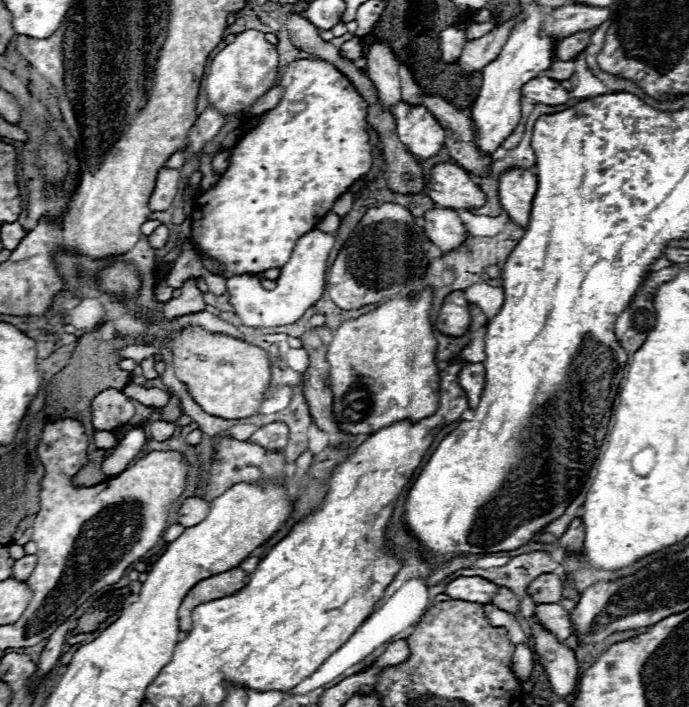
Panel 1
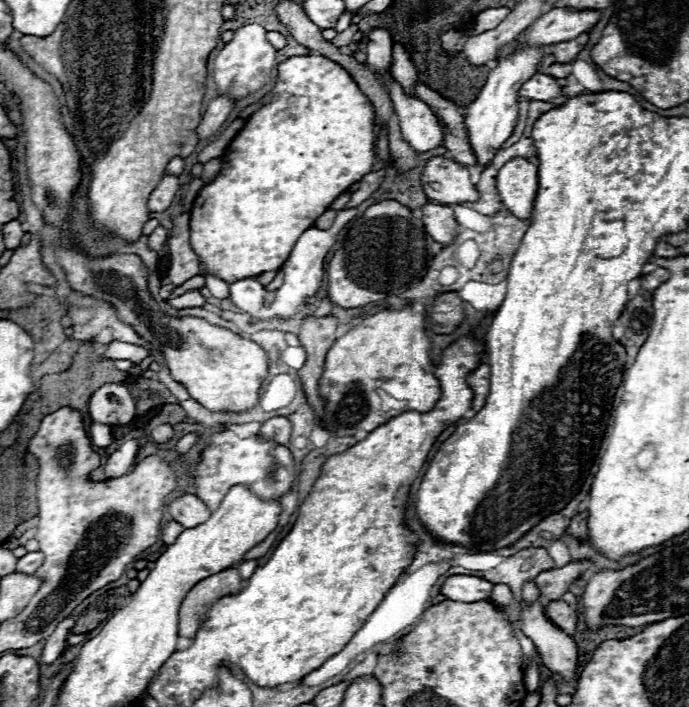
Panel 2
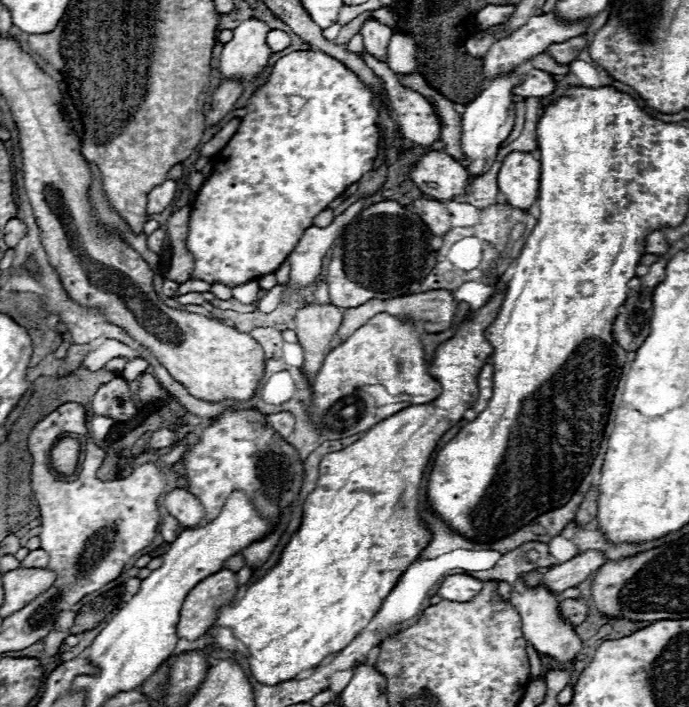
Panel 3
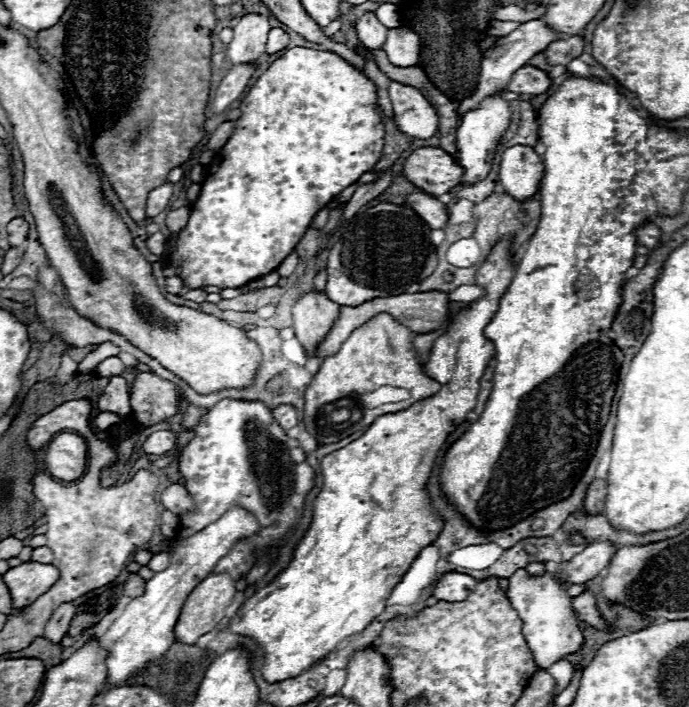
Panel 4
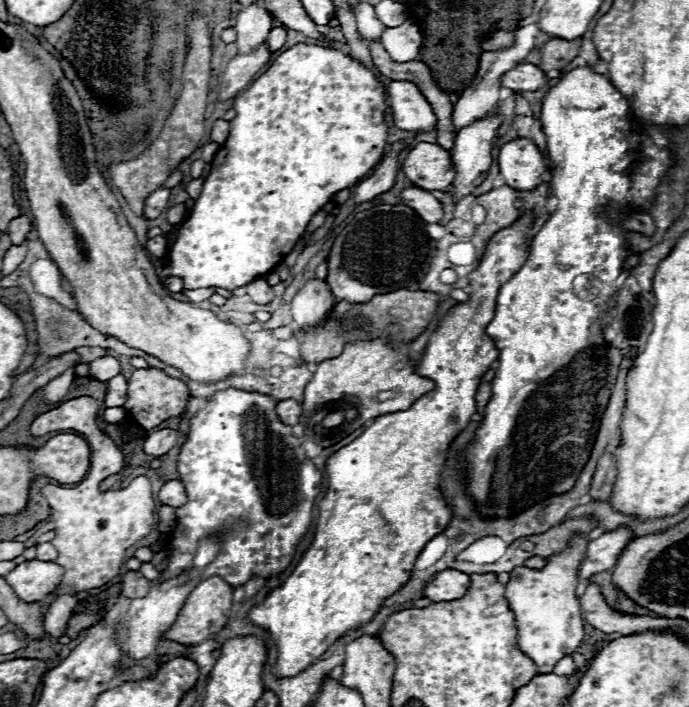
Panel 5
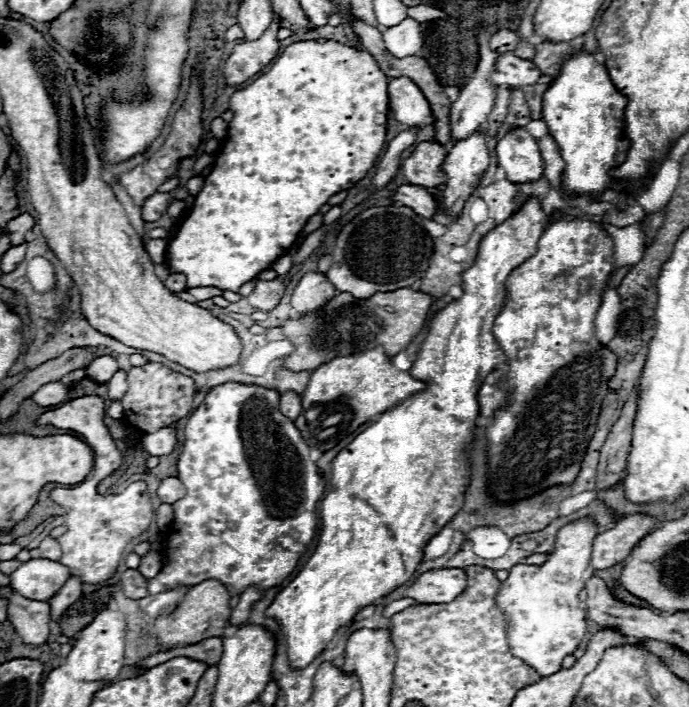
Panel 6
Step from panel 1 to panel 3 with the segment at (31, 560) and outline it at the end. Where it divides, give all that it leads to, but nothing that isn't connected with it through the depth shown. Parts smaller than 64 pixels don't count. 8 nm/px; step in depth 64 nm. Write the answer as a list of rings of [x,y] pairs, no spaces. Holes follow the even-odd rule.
[[[38,548],[38,550],[32,550],[32,552],[20,562],[20,566],[26,566],[26,568],[44,568],[44,566],[48,566],[48,560],[50,560],[50,556],[46,554],[46,550]]]

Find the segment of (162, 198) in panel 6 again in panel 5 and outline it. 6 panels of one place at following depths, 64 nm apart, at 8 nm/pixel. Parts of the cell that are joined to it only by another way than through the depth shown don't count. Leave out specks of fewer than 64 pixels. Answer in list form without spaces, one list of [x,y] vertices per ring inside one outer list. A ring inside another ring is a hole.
[[[158,188],[156,192],[152,192],[152,194],[146,198],[142,216],[144,216],[146,220],[154,220],[154,218],[158,218],[158,216],[168,208],[168,200],[170,200],[170,190],[166,190],[166,188]]]

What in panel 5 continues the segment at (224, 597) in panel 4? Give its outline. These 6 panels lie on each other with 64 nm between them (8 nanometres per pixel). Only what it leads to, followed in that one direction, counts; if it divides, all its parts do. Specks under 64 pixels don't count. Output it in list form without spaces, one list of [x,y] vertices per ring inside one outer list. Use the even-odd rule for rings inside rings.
[[[212,576],[208,580],[202,580],[186,598],[182,610],[178,612],[178,618],[174,620],[174,624],[170,626],[170,630],[166,630],[166,638],[178,644],[200,644],[206,638],[212,638],[214,634],[218,634],[226,622],[228,622],[228,614],[232,608],[232,588],[220,578],[220,576]]]

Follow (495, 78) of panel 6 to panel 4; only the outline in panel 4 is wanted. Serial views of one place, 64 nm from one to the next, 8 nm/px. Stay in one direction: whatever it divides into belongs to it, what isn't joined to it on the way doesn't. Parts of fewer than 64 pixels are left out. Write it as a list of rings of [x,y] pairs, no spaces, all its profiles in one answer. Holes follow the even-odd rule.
[[[524,66],[512,74],[512,80],[508,82],[506,88],[516,94],[536,96],[546,92],[550,86],[552,86],[552,80],[544,70],[538,70],[534,66]]]

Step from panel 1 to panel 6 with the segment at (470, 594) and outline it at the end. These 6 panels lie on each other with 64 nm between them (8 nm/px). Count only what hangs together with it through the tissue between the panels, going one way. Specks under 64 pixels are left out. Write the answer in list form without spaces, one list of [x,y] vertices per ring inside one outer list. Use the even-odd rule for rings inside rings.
[[[440,568],[420,574],[420,578],[404,592],[404,598],[414,598],[420,604],[450,602],[466,588],[466,572],[460,568]]]

